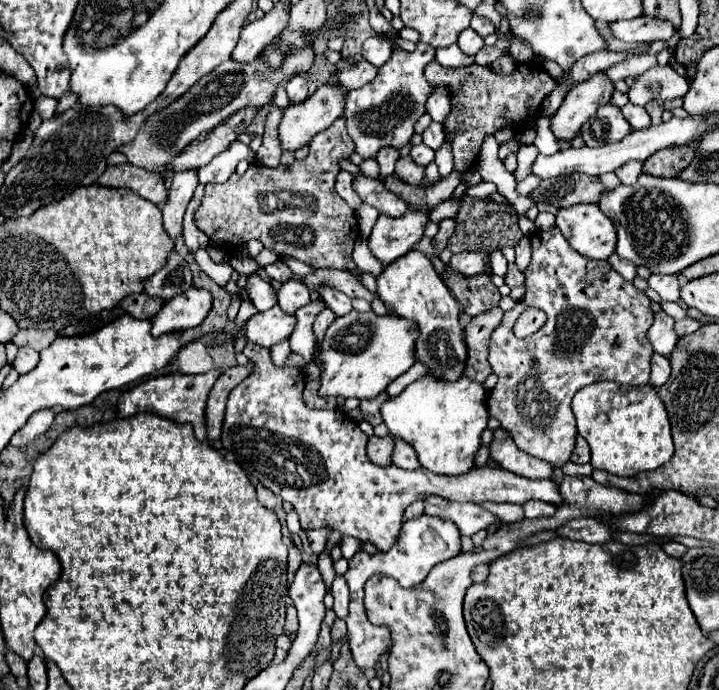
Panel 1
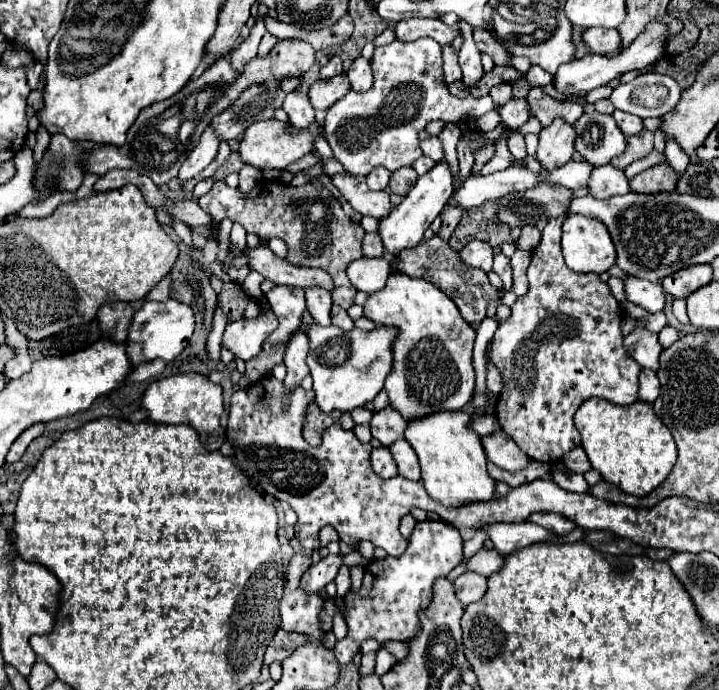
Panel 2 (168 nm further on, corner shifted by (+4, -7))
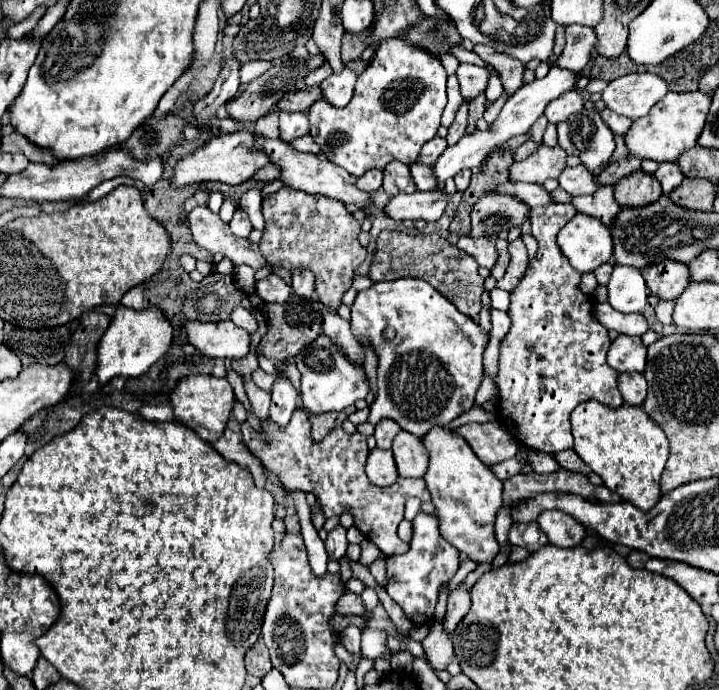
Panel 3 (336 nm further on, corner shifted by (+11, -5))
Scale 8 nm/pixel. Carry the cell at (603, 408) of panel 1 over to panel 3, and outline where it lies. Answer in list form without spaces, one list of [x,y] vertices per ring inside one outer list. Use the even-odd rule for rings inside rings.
[[[589,400],[571,412],[571,424],[575,452],[595,474],[601,476],[609,490],[641,510],[649,510],[657,504],[661,498],[659,478],[669,456],[669,442],[659,424],[641,406],[623,404],[613,410],[601,402]]]

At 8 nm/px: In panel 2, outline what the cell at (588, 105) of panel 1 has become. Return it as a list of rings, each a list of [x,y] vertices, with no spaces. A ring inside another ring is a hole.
[[[562,118],[554,120],[548,128],[542,128],[536,156],[544,170],[550,172],[572,160],[574,138],[576,138],[574,134],[576,132],[572,130],[572,124],[564,122]]]

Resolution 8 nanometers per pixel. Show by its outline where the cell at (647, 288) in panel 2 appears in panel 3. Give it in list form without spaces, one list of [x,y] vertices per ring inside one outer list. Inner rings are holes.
[[[615,266],[607,284],[609,304],[619,312],[641,312],[647,306],[647,284],[637,268]]]

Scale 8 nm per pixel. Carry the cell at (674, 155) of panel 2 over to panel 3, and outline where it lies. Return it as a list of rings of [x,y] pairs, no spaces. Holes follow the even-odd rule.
[[[661,162],[655,176],[663,186],[663,194],[669,194],[683,180],[683,172],[681,172],[681,168],[677,168],[677,162]]]

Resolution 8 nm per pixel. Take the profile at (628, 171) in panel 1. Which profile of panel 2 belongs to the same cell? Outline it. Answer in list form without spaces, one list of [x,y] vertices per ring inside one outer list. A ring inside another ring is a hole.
[[[612,164],[594,166],[586,188],[594,198],[610,198],[616,194],[628,194],[630,192],[630,186],[628,186],[624,172],[616,170]]]

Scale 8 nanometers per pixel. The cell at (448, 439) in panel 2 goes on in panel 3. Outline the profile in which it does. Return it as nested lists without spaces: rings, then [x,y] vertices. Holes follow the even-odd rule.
[[[433,428],[433,432],[427,432],[421,442],[429,452],[429,468],[423,480],[431,492],[443,538],[467,558],[475,562],[491,562],[499,554],[493,524],[495,514],[503,504],[503,482],[491,472],[489,466],[477,460],[475,452],[469,444],[465,444],[465,438],[457,436],[457,432],[451,432],[449,428]]]

